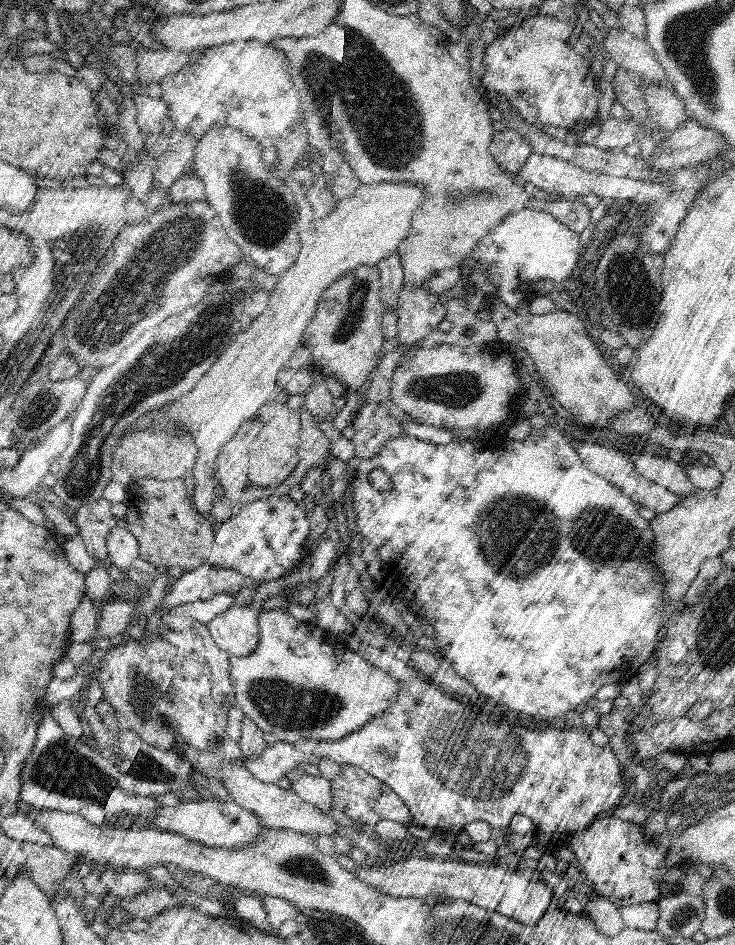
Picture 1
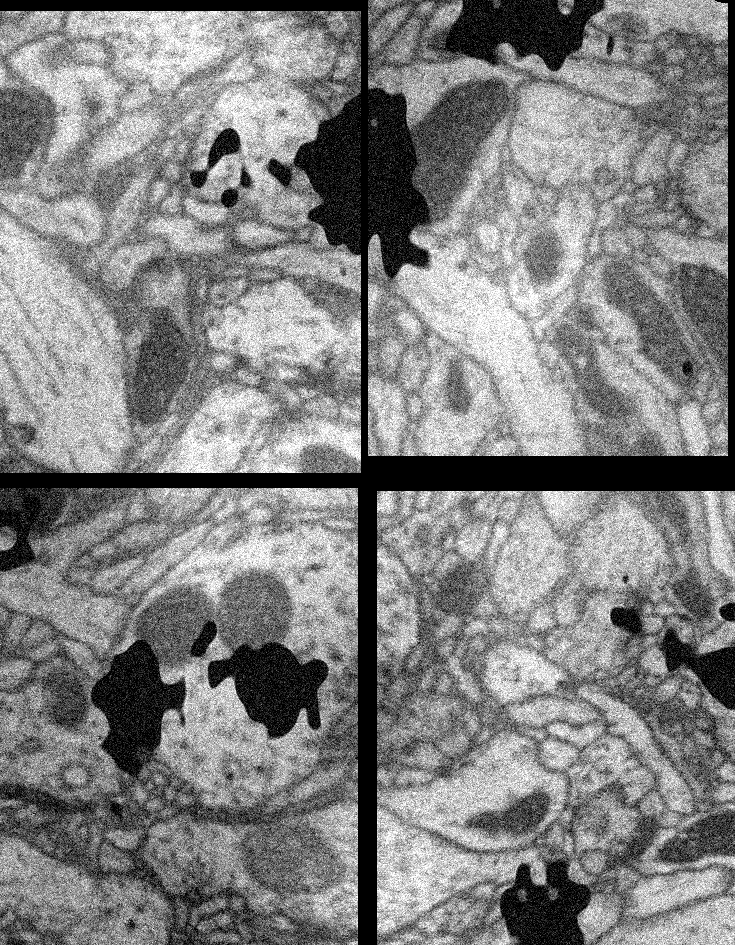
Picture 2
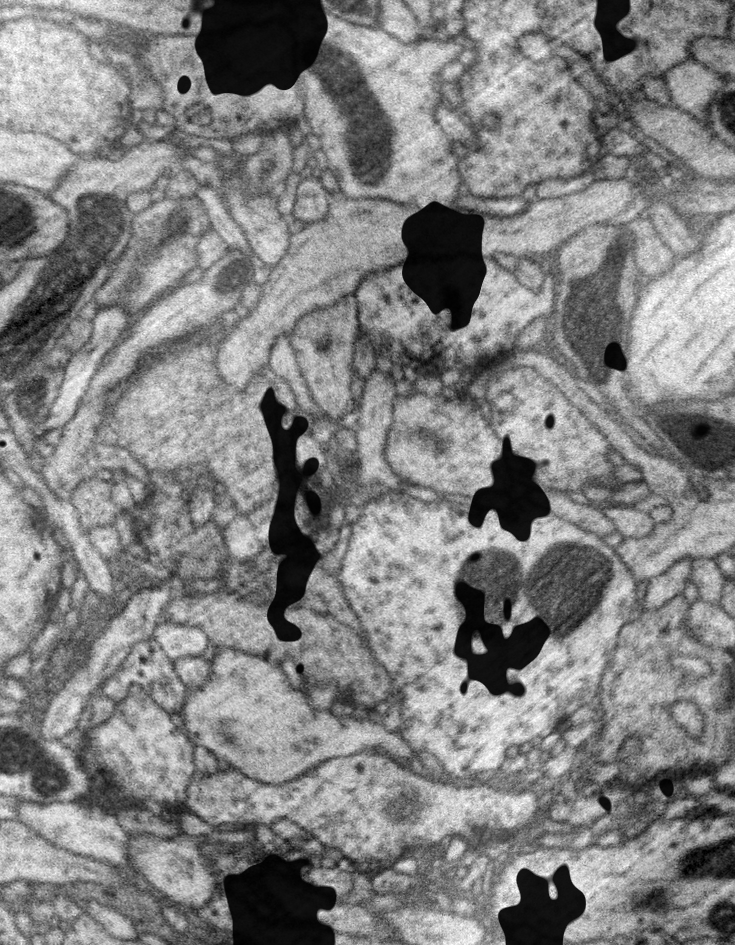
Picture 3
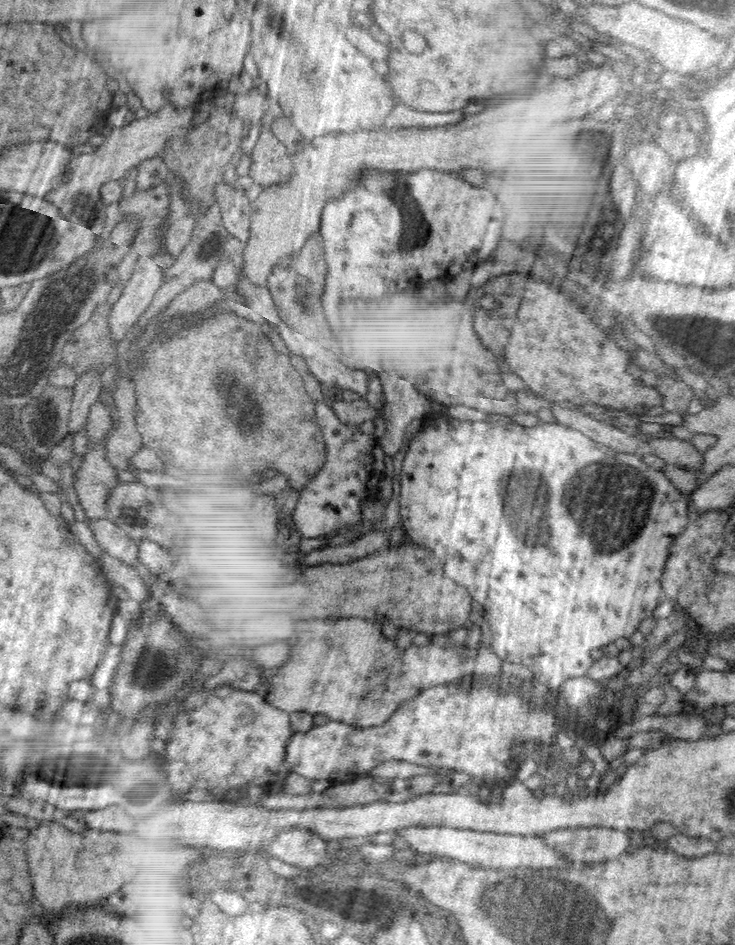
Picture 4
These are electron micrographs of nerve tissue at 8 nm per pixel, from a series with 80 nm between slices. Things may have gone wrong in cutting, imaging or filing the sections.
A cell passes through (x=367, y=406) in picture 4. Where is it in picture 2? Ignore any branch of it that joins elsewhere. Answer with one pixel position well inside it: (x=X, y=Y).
(x=470, y=541)

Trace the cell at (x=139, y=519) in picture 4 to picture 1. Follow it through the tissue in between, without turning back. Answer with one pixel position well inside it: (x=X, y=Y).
(x=95, y=519)

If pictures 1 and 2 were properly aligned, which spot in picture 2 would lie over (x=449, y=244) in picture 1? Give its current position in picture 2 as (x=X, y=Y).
(x=356, y=320)

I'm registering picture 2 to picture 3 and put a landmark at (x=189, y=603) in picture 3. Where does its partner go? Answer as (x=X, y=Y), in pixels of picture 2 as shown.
(x=567, y=704)

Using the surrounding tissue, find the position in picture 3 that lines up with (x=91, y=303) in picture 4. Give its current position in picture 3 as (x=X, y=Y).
(x=82, y=300)

